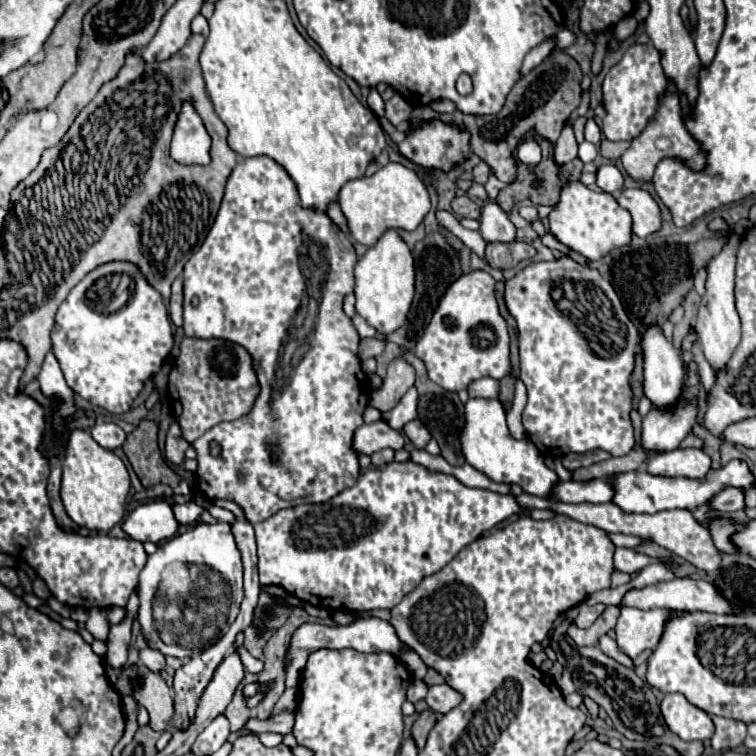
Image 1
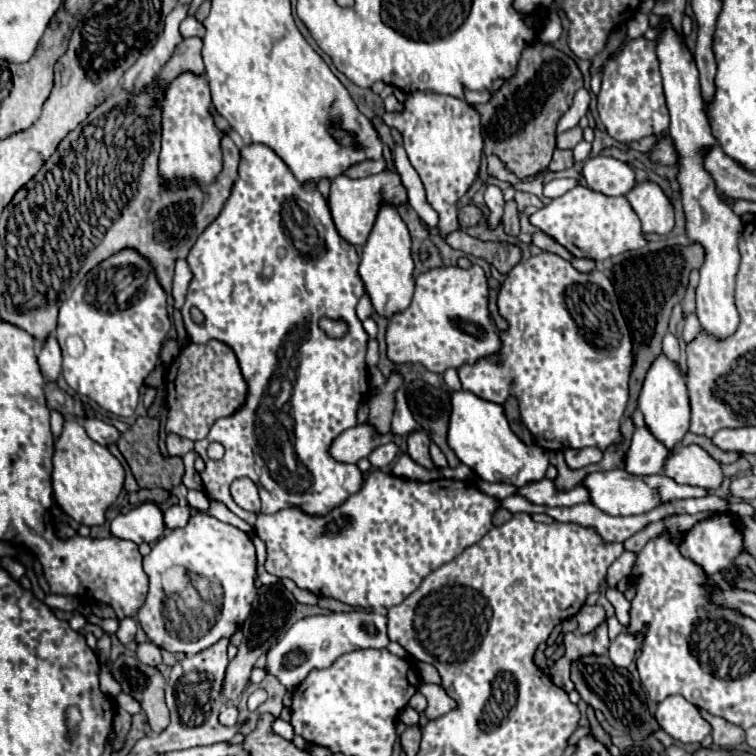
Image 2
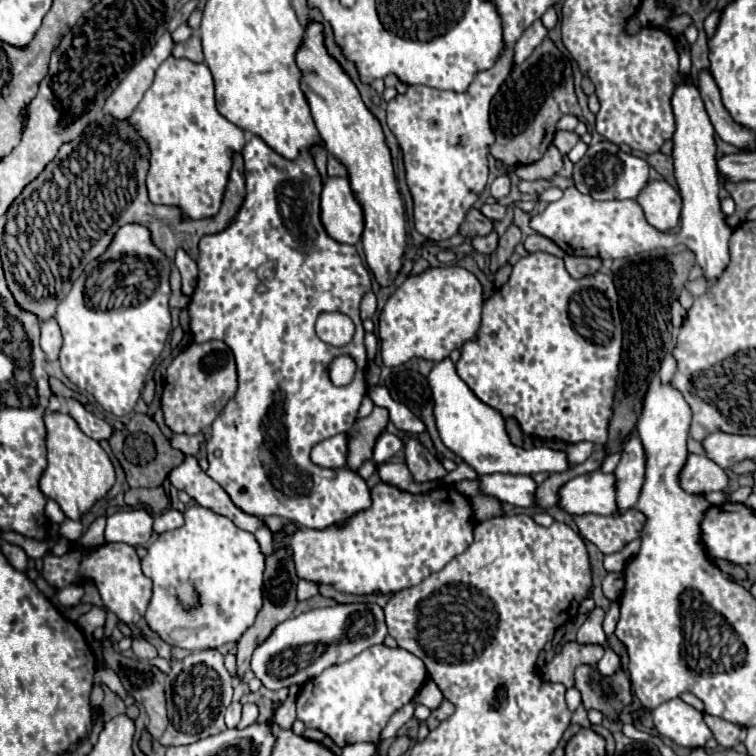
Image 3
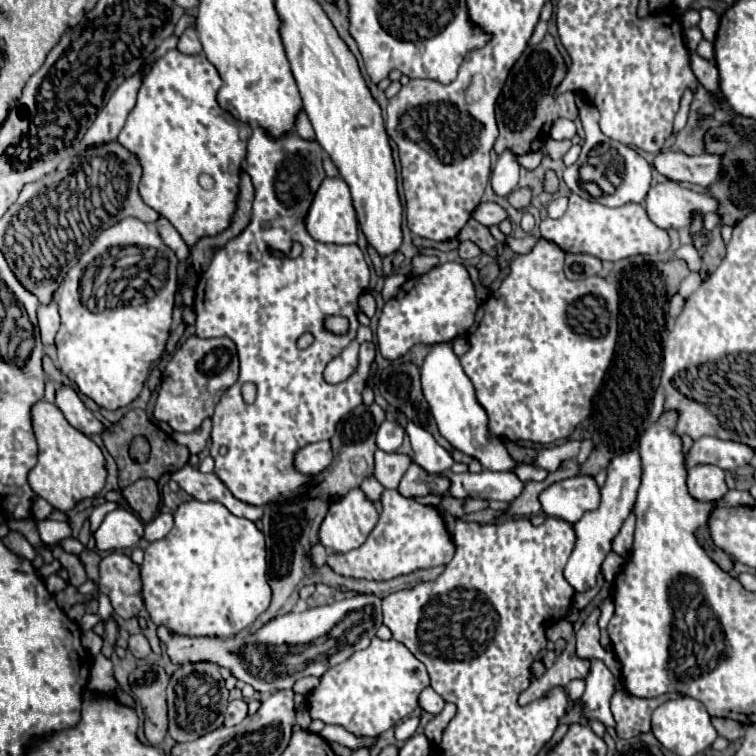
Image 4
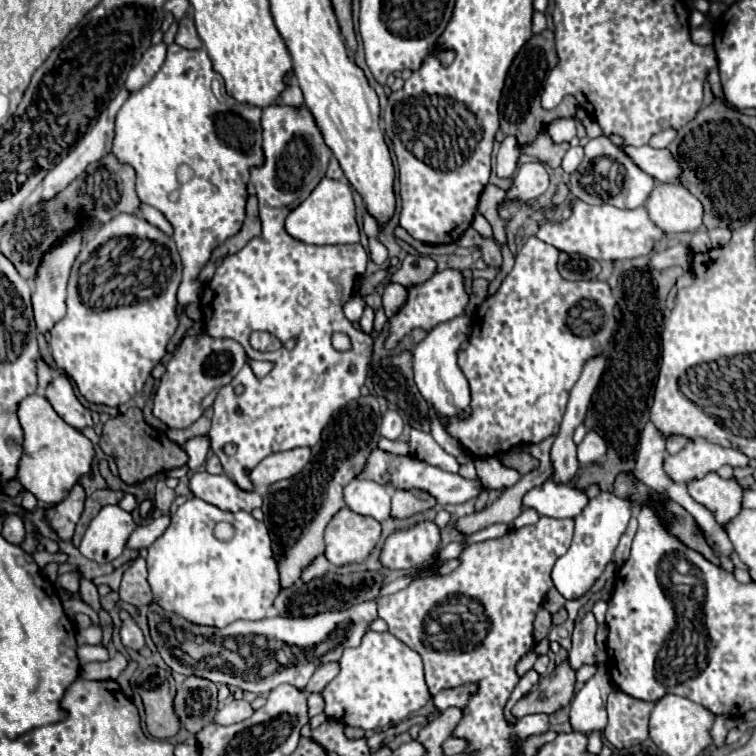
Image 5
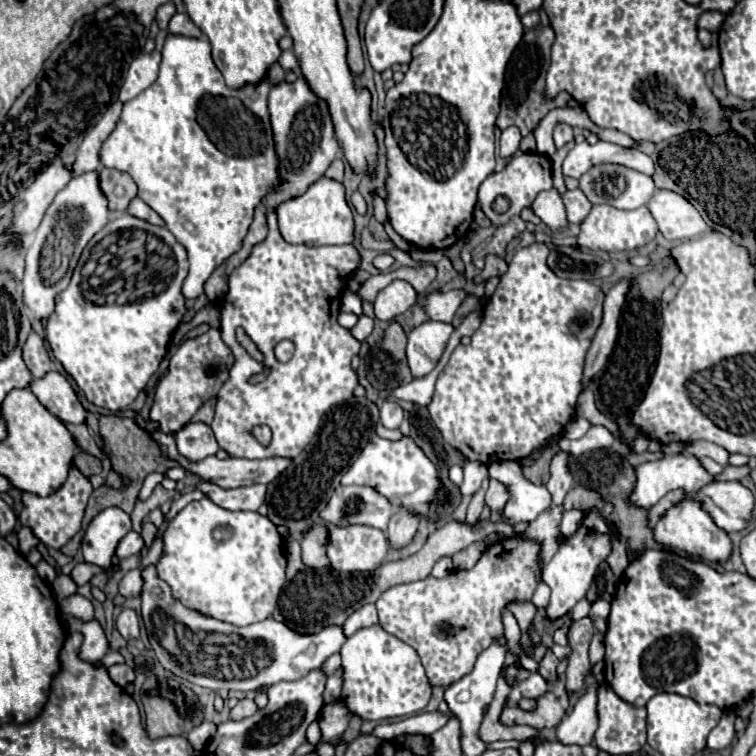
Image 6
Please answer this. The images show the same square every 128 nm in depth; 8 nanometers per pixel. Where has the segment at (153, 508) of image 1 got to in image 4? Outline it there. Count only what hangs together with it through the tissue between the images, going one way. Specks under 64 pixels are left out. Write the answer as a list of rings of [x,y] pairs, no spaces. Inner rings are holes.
[[[118,508],[104,516],[102,524],[94,532],[96,550],[114,552],[134,546],[144,532],[144,524],[130,510]]]

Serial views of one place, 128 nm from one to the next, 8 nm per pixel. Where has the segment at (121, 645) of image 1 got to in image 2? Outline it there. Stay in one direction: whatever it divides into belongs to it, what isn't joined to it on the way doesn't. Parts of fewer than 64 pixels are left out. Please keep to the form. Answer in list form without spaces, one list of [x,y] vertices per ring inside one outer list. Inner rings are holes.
[[[128,618],[128,620],[120,620],[120,628],[116,632],[118,640],[126,646],[134,640],[134,634],[136,634],[136,620],[134,618]]]

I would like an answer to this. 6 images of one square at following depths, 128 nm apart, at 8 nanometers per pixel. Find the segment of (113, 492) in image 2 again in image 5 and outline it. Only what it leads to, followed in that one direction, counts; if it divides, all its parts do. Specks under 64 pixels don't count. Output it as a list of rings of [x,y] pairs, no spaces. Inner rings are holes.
[[[30,394],[18,404],[18,420],[24,430],[24,452],[18,462],[16,480],[38,500],[56,504],[70,492],[82,474],[90,472],[94,458],[92,442],[80,430],[66,424],[42,394]]]

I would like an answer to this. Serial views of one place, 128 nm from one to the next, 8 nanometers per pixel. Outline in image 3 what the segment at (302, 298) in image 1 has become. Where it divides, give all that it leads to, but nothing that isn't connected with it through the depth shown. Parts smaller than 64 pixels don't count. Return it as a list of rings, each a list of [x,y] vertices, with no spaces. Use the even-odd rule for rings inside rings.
[[[248,136],[242,156],[246,164],[246,200],[224,232],[200,240],[200,256],[196,260],[200,270],[198,284],[188,304],[194,342],[224,340],[232,348],[238,366],[238,392],[210,426],[210,438],[206,442],[210,468],[206,474],[248,514],[282,516],[304,528],[324,530],[372,506],[370,490],[356,472],[348,468],[328,470],[310,462],[312,446],[346,432],[352,420],[356,420],[360,402],[366,396],[366,346],[358,306],[370,290],[370,274],[354,246],[340,244],[330,236],[326,238],[320,224],[322,176],[308,150],[300,150],[296,160],[286,160],[258,136]],[[322,312],[342,312],[352,318],[356,334],[346,346],[336,348],[316,336],[314,324]],[[340,354],[350,354],[358,370],[348,386],[336,388],[328,380],[326,366]]]

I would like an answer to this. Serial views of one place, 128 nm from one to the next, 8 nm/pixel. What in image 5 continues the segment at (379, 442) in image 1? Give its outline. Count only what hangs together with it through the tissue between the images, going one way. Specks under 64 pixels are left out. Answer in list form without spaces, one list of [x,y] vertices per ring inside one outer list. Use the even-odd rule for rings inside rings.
[[[294,448],[288,452],[276,452],[276,454],[266,456],[248,474],[248,478],[254,484],[254,488],[270,486],[278,480],[284,480],[284,478],[300,472],[300,468],[304,468],[304,464],[308,464],[308,460],[310,460],[310,448]]]

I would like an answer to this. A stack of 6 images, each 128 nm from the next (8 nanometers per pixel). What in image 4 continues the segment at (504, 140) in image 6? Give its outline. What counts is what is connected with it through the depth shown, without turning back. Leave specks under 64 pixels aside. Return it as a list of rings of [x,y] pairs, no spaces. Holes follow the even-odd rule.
[[[506,150],[498,156],[498,162],[492,170],[492,188],[498,196],[508,196],[516,188],[518,170],[520,170],[520,164],[516,160],[516,154]]]

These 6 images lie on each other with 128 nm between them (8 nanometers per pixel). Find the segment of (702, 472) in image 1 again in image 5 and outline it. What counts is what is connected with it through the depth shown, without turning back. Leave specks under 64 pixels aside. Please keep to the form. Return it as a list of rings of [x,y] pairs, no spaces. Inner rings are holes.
[[[710,472],[702,480],[688,484],[688,492],[698,504],[706,506],[714,514],[716,522],[722,528],[742,510],[744,490],[734,478],[724,480],[716,472]]]

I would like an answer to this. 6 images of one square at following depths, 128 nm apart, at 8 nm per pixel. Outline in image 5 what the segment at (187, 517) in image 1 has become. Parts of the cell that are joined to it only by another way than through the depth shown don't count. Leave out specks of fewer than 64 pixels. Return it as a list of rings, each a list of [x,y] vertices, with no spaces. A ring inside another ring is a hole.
[[[158,516],[158,518],[154,518],[150,524],[138,526],[138,528],[130,534],[130,538],[128,538],[128,542],[126,542],[126,548],[132,548],[132,550],[148,548],[148,546],[166,530],[168,524],[170,524],[170,518],[168,518],[168,516]]]

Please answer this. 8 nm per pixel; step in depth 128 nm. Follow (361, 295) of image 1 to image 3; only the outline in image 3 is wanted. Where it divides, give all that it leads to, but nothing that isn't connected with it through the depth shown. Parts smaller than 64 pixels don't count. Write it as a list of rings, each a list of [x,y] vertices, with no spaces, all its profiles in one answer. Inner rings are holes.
[[[310,22],[304,28],[304,38],[296,50],[296,64],[298,70],[302,74],[300,80],[300,88],[310,104],[310,112],[314,118],[314,124],[318,128],[318,134],[326,146],[326,150],[330,154],[334,154],[348,170],[348,180],[350,180],[350,188],[352,194],[356,196],[356,200],[360,202],[362,210],[364,210],[364,232],[362,232],[362,244],[364,244],[364,254],[366,254],[366,262],[370,266],[370,270],[374,272],[376,280],[382,286],[388,286],[394,276],[398,274],[400,266],[402,266],[402,254],[406,250],[406,218],[404,218],[404,206],[402,206],[402,198],[398,194],[396,188],[396,178],[394,178],[394,166],[392,166],[392,158],[390,158],[390,148],[386,146],[386,138],[382,132],[382,126],[378,122],[378,118],[366,108],[366,104],[362,102],[362,96],[356,88],[356,84],[352,82],[352,78],[344,72],[344,68],[340,66],[338,60],[334,60],[324,44],[324,24],[320,22]]]

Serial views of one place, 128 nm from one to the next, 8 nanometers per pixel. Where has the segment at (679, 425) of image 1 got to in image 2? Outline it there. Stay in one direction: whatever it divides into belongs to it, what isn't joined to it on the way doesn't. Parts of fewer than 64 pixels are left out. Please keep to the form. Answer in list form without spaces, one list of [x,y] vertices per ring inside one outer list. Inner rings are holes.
[[[638,428],[632,436],[630,448],[626,450],[624,470],[634,476],[660,474],[666,454],[666,448],[648,432],[648,428]]]

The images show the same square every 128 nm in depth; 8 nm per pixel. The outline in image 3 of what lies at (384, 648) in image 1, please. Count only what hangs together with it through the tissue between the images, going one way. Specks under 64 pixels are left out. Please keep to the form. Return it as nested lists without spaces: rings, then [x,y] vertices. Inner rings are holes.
[[[334,604],[328,608],[314,608],[308,610],[300,616],[288,618],[284,622],[280,622],[272,634],[256,646],[254,654],[252,654],[252,662],[250,662],[250,670],[254,672],[254,676],[268,688],[268,690],[280,690],[286,688],[290,684],[300,684],[306,682],[310,678],[314,678],[318,674],[318,666],[328,668],[330,664],[338,664],[338,662],[346,662],[350,658],[354,658],[356,654],[360,654],[362,650],[374,646],[374,644],[382,644],[386,636],[386,624],[384,624],[384,612],[378,604]],[[344,636],[346,636],[346,644],[344,644]],[[312,642],[322,642],[326,644],[326,652],[322,658],[326,658],[326,662],[320,664],[310,664],[306,670],[302,670],[298,676],[290,676],[284,680],[272,678],[266,674],[270,658],[286,648],[294,648],[294,646],[302,646],[302,644],[312,644]]]

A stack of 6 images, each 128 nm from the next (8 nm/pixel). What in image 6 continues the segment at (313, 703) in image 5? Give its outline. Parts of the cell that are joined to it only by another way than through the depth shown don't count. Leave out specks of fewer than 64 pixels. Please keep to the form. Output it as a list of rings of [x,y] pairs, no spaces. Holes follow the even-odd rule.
[[[340,666],[326,682],[326,690],[324,690],[324,700],[326,704],[332,704],[332,702],[338,702],[340,700],[340,694],[342,694],[342,680],[344,680],[344,668]]]

